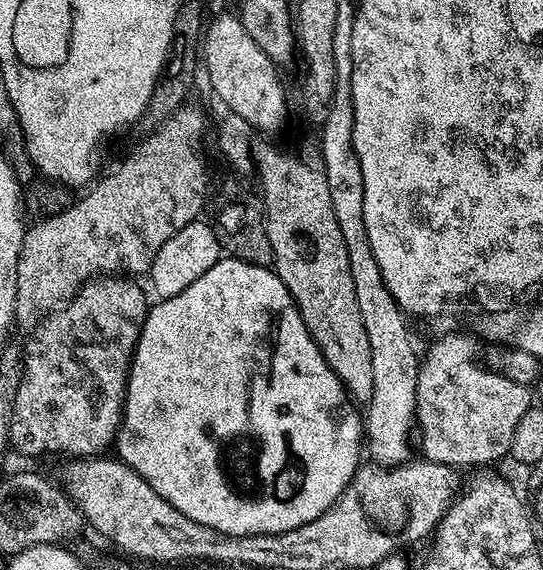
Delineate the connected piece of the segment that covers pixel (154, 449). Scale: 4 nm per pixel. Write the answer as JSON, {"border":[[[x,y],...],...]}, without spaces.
{"border":[[[222,258],[214,266],[210,266],[210,270],[206,270],[206,274],[202,274],[202,278],[198,278],[198,282],[194,282],[194,286],[186,286],[186,290],[182,290],[182,294],[177,296],[166,296],[157,299],[149,307],[148,316],[142,326],[142,334],[138,338],[136,349],[132,355],[132,365],[128,371],[128,389],[124,395],[124,417],[120,419],[120,432],[116,436],[114,452],[119,459],[131,466],[143,480],[150,482],[150,486],[154,486],[154,490],[158,490],[158,494],[162,494],[162,498],[166,498],[166,502],[170,502],[170,506],[174,506],[174,510],[182,510],[182,514],[186,514],[186,518],[194,518],[194,522],[198,522],[202,526],[210,526],[210,530],[218,530],[222,534],[230,534],[231,536],[282,534],[286,530],[294,530],[298,526],[306,526],[306,522],[314,522],[314,518],[326,514],[326,510],[330,510],[330,506],[334,506],[334,502],[344,493],[346,486],[354,478],[356,469],[362,463],[360,452],[362,456],[362,441],[365,439],[362,412],[361,409],[358,410],[355,407],[359,408],[342,386],[338,374],[334,374],[334,370],[330,370],[322,350],[317,346],[310,334],[310,330],[306,330],[306,322],[302,322],[302,314],[298,310],[290,290],[286,290],[282,278],[278,278],[271,267],[263,264],[248,264],[244,260]]]}

